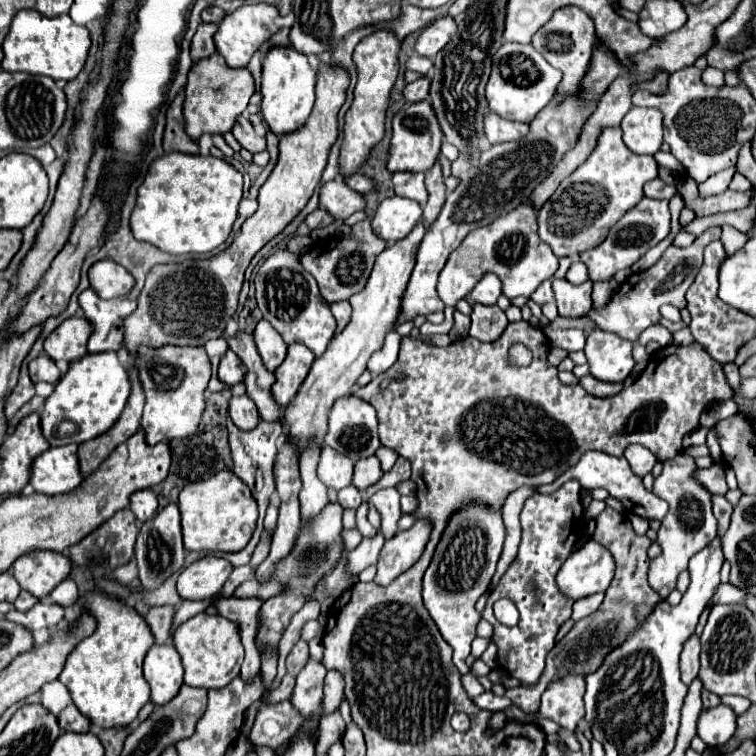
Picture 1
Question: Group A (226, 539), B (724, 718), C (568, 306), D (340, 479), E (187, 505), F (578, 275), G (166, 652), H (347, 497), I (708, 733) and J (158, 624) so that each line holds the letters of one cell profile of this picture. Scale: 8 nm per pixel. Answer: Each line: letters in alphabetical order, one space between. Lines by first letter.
A E
B I
C
D
F
G
H
J

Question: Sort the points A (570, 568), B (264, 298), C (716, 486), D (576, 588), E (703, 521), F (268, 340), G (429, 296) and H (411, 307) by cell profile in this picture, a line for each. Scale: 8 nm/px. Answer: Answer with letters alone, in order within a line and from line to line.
A D
B
C
E
F
G H

